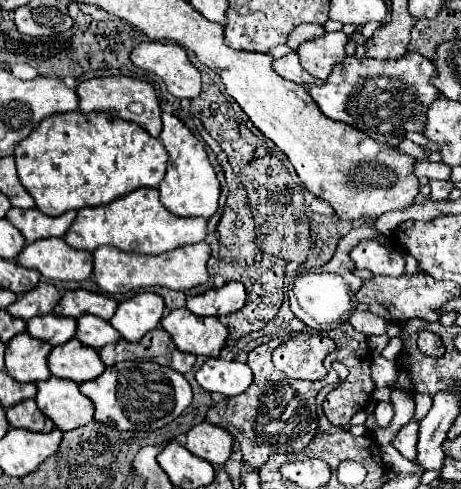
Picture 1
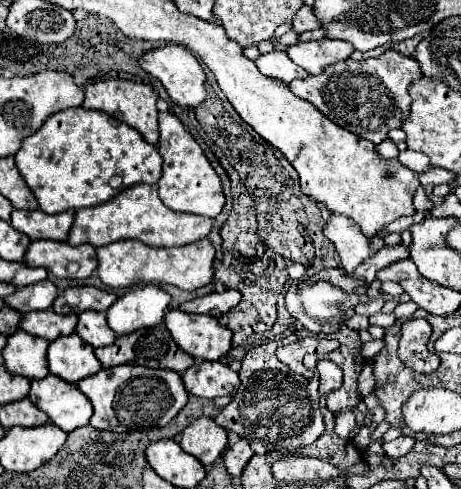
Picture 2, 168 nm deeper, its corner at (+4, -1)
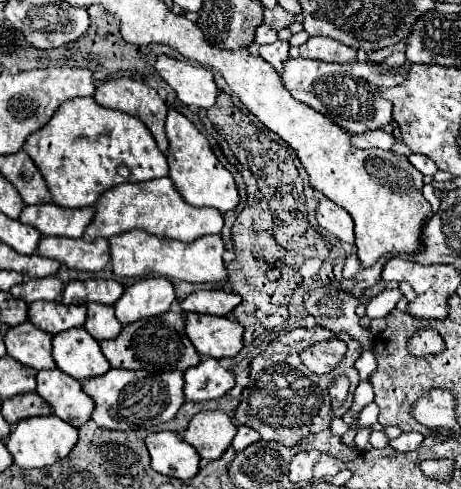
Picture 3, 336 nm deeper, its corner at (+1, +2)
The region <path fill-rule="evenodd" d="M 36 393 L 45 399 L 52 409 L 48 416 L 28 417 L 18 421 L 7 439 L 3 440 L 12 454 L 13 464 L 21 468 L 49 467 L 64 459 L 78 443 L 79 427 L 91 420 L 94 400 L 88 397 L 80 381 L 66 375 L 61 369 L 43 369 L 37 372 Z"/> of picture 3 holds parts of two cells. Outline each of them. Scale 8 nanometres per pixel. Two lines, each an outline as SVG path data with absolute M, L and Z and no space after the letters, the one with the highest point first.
M43 369L37 372L36 375L37 386L36 393L45 399L52 409L52 414L57 415L59 419L70 423L74 427L80 426L91 420L92 412L94 410L94 400L88 397L83 390L83 384L80 381L66 375L61 369Z
M57 415L28 417L18 421L7 439L3 440L12 454L13 464L21 468L49 467L64 459L78 443L79 428L59 419Z

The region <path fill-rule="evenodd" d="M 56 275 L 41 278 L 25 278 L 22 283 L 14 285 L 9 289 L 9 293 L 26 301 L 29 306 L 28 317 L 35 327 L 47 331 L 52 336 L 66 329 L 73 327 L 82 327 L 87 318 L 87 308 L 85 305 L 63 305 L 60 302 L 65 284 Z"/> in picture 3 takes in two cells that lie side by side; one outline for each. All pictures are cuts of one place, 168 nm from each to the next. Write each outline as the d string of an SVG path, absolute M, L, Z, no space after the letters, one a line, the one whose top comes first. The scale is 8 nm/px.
M56 275L41 278L25 278L22 283L14 285L9 293L26 301L29 306L35 301L60 301L65 284Z
M35 301L29 305L28 317L35 327L54 336L66 329L84 326L87 308L85 305L63 305L60 301Z

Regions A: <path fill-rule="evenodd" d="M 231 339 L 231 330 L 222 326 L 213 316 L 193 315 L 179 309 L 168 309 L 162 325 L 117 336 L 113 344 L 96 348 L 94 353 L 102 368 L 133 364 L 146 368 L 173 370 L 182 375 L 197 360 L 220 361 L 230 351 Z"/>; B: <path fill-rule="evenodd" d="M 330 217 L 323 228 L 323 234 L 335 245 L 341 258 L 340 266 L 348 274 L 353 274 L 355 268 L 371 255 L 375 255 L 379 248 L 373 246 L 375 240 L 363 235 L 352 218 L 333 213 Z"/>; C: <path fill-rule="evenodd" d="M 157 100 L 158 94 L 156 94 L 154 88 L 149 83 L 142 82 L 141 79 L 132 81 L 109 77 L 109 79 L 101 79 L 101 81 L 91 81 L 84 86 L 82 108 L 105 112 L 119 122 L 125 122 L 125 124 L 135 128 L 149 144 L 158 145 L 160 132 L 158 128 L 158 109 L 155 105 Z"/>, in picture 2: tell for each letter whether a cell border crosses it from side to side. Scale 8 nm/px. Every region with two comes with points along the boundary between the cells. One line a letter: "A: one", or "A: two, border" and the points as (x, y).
A: two, border (163, 323), (178, 346), (196, 360)
B: one
C: one

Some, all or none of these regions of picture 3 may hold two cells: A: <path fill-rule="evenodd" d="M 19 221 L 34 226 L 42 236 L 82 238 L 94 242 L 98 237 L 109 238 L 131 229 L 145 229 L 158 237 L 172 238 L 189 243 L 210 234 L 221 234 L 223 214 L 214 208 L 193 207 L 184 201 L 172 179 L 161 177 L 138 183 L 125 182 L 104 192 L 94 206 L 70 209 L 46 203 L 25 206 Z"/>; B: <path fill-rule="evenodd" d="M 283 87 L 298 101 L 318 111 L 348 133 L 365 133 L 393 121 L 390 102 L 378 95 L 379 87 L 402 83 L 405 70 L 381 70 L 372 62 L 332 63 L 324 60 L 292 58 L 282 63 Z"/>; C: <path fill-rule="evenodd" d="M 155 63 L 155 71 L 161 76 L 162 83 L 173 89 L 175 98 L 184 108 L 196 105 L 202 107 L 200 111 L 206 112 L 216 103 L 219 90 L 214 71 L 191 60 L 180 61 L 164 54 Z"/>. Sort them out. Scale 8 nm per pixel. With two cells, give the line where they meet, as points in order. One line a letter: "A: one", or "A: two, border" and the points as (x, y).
A: two, border (93, 206), (95, 212), (81, 237)
B: one
C: one

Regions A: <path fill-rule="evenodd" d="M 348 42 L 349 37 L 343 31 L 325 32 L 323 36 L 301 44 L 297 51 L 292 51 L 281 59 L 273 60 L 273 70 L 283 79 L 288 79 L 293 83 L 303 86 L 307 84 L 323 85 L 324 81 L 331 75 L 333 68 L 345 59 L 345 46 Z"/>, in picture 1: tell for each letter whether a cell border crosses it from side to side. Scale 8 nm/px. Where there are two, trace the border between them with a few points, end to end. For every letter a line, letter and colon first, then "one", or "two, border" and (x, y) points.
A: two, border (296, 51), (300, 64), (323, 82)

